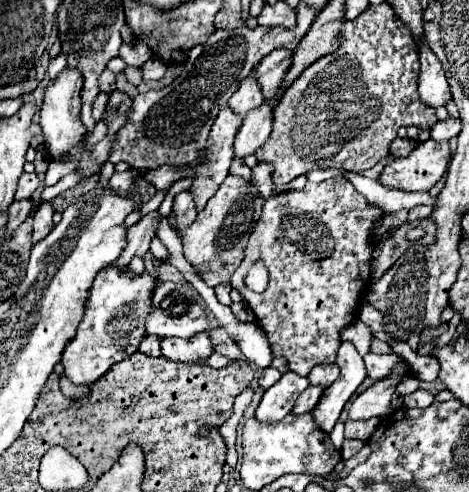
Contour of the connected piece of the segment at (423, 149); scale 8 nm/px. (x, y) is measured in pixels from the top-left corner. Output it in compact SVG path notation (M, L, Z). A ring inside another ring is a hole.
M426 140L406 158L396 158L384 168L380 182L406 192L428 192L448 170L450 144Z

